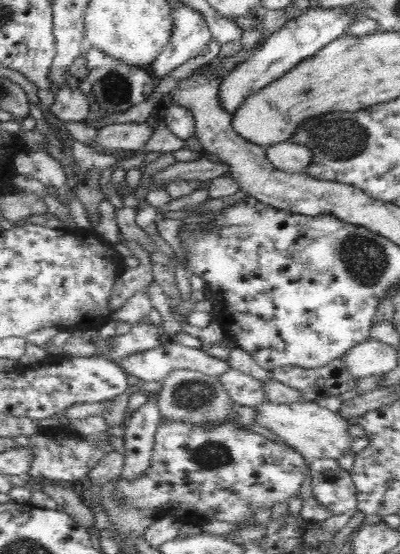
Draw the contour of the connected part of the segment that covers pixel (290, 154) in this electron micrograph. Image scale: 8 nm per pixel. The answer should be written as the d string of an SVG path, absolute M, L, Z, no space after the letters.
M282 141L267 146L268 160L281 171L289 173L305 172L311 163L312 153L308 147L293 141Z

